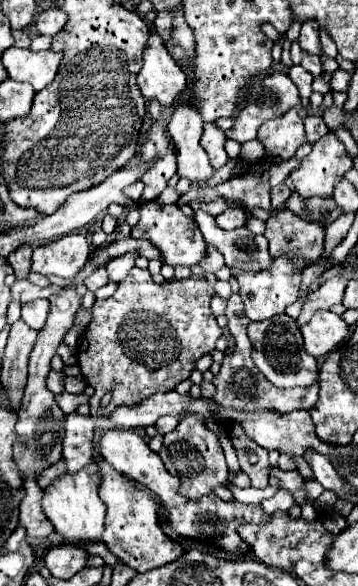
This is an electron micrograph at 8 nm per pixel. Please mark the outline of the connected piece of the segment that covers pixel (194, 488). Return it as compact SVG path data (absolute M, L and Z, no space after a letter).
M183 417L175 431L165 435L163 447L159 451L167 471L175 477L179 477L181 487L179 493L189 499L201 499L203 495L211 495L215 487L226 487L233 493L234 499L245 504L259 504L262 500L271 498L277 489L268 485L265 489L253 487L242 489L229 481L229 469L225 463L225 455L219 443L219 437L215 431L211 431L203 421L197 417Z

